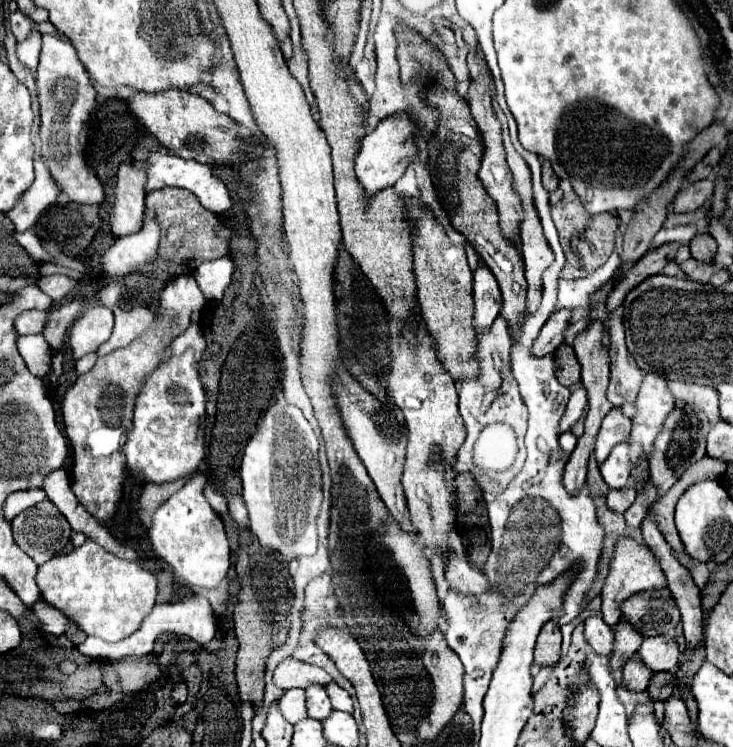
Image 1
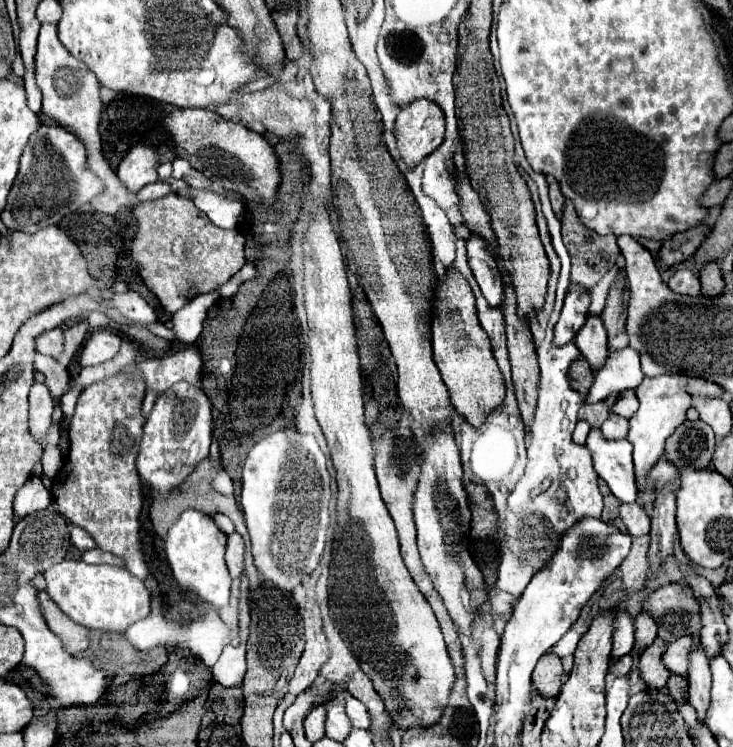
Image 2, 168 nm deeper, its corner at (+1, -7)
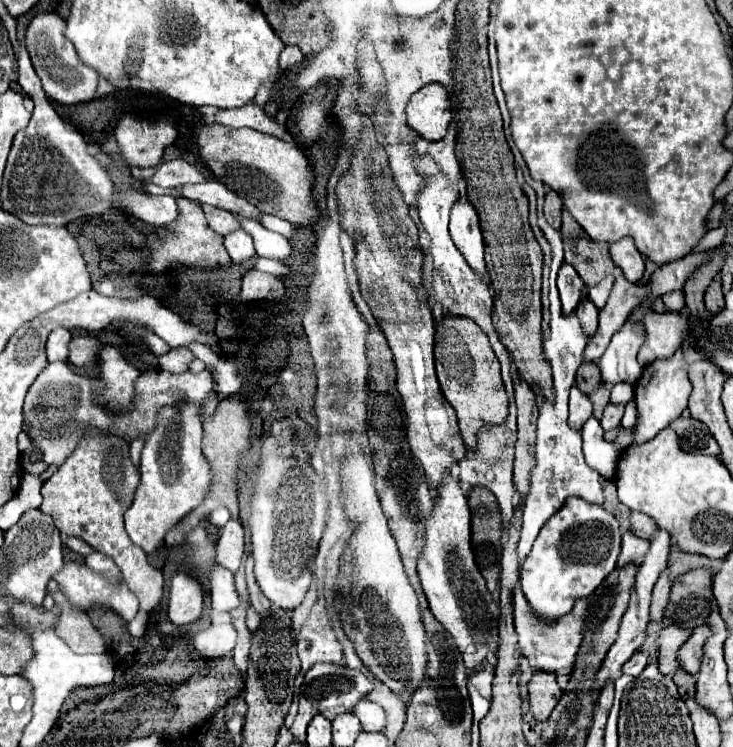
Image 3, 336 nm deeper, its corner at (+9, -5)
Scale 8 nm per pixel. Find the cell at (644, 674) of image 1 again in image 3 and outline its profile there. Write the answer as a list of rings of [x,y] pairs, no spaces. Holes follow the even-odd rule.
[[[670,625],[660,631],[658,637],[658,655],[660,655],[660,671],[666,675],[674,675],[678,665],[678,649],[682,641],[690,637],[690,629],[682,629],[678,625]]]

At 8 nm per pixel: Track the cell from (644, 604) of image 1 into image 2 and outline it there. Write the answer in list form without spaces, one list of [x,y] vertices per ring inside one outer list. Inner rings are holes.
[[[686,581],[668,583],[642,603],[642,611],[652,615],[658,625],[658,637],[666,643],[700,631],[700,605]]]

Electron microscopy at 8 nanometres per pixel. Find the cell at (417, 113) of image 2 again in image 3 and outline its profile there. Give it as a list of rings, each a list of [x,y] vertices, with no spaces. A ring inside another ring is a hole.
[[[426,85],[412,95],[408,107],[408,125],[428,141],[438,141],[446,135],[452,121],[452,105],[444,85]]]

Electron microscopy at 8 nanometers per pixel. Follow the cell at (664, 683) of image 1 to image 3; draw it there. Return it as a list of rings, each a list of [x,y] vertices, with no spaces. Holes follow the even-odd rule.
[[[678,669],[676,675],[674,675],[674,683],[678,685],[680,697],[682,697],[684,701],[688,701],[690,697],[694,699],[694,695],[696,695],[696,679],[694,679],[694,675],[686,673],[684,669]]]

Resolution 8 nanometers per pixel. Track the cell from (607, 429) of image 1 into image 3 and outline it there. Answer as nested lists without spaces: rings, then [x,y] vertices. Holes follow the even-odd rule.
[[[608,403],[608,407],[604,409],[604,417],[602,417],[602,429],[608,431],[608,429],[614,429],[620,425],[622,421],[622,413],[624,413],[624,405],[614,405],[614,403]]]

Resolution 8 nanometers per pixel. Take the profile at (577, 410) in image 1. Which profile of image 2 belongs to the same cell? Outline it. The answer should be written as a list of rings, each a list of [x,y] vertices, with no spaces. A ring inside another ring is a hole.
[[[630,347],[614,351],[608,355],[606,365],[594,375],[594,383],[584,403],[592,405],[604,401],[608,395],[616,391],[636,389],[642,379],[644,375],[640,371],[640,355]]]

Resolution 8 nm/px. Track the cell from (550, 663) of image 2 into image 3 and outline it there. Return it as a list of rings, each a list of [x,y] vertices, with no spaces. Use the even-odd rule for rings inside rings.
[[[536,673],[530,683],[528,683],[528,691],[530,691],[530,711],[534,715],[536,721],[546,721],[554,709],[554,705],[558,705],[560,697],[562,697],[562,689],[556,683],[556,677],[552,673]]]

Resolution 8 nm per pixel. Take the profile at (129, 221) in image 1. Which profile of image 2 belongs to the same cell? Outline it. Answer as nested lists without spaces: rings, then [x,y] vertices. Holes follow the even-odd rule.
[[[136,145],[118,165],[118,179],[130,193],[138,193],[144,185],[158,181],[158,155],[148,145]]]

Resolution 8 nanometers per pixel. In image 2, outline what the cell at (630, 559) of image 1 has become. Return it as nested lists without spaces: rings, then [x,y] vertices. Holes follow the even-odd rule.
[[[616,609],[612,641],[614,641],[614,645],[612,645],[614,659],[630,653],[632,643],[634,643],[634,625],[632,625],[632,617],[624,609]]]

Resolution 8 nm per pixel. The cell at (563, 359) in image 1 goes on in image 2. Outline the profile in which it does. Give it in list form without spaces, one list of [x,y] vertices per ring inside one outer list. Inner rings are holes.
[[[578,357],[570,365],[570,387],[574,387],[574,391],[578,391],[580,395],[586,395],[586,391],[590,389],[592,379],[594,379],[594,373],[592,373],[590,365],[586,363],[586,359]]]

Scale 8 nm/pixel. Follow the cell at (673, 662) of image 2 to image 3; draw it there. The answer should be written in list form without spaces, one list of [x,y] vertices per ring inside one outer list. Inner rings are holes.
[[[702,625],[702,627],[696,627],[692,631],[692,637],[682,645],[680,653],[678,653],[678,659],[680,659],[680,667],[692,675],[698,673],[700,669],[700,661],[702,661],[702,649],[704,649],[704,643],[708,641],[712,629],[708,625]]]

